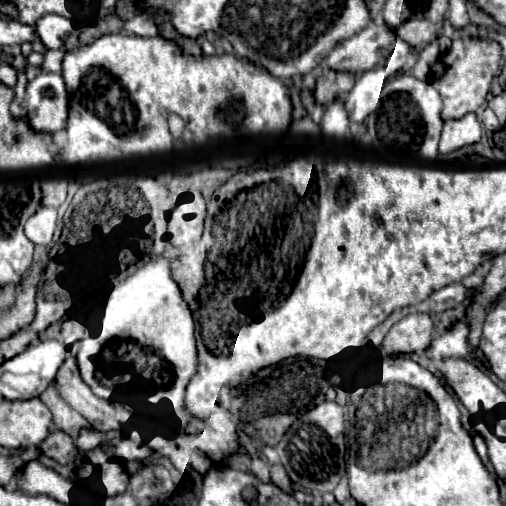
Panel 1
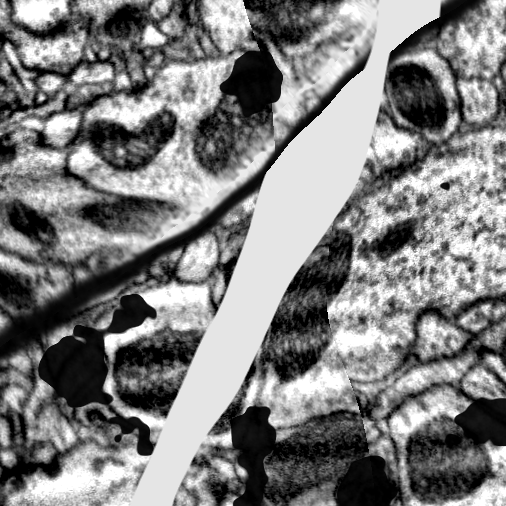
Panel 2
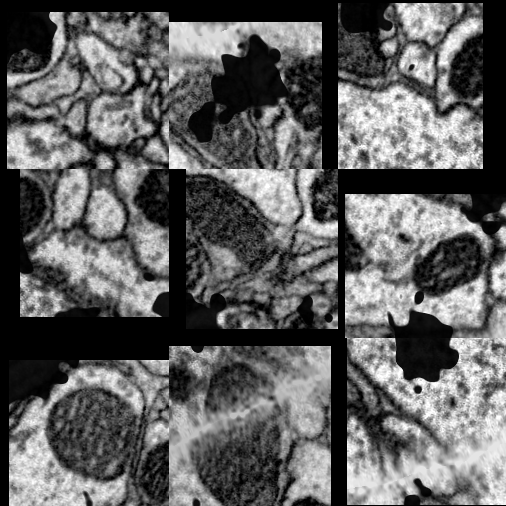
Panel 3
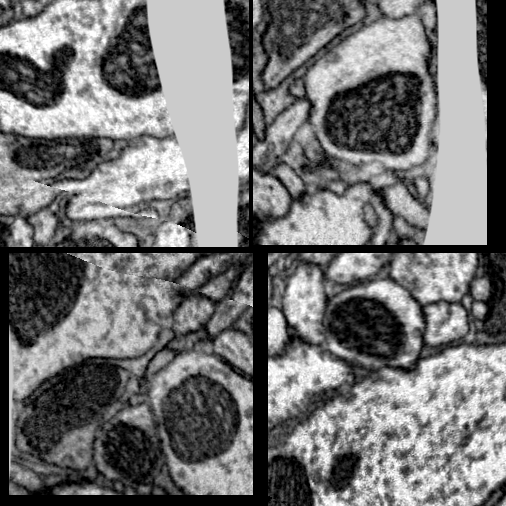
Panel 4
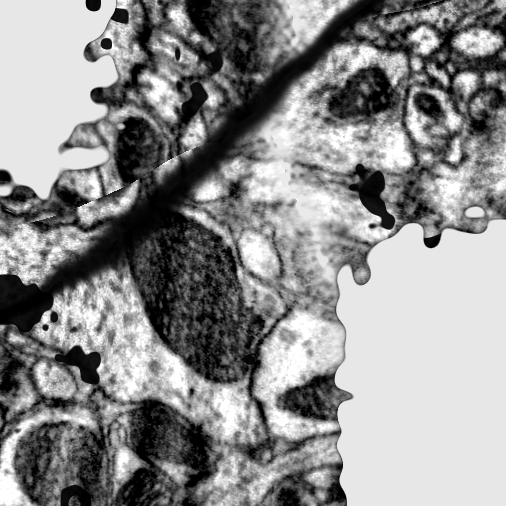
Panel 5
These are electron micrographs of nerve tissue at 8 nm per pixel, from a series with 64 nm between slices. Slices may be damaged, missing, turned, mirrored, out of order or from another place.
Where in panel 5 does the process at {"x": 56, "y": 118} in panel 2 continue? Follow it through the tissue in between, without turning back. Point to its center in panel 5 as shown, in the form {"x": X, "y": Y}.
{"x": 432, "y": 114}

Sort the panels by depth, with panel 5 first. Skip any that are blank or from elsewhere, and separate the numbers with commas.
5, 1, 3, 4, 2

